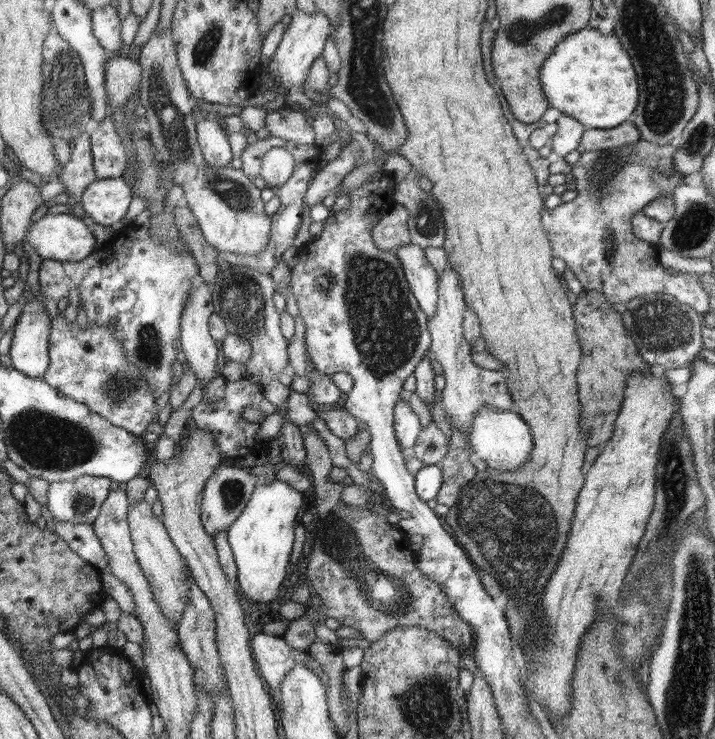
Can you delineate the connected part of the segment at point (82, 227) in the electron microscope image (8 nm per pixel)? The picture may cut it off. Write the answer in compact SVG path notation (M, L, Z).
M46 213L36 223L32 224L29 234L24 241L28 241L32 248L43 259L50 259L60 262L84 261L89 254L96 250L96 238L92 233L93 229L76 217L73 213Z

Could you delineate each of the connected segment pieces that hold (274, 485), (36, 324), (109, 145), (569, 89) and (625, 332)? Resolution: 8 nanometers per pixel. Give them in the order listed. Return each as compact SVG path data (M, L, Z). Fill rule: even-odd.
M274 479L270 484L258 482L243 513L231 524L227 531L227 541L231 546L237 567L240 592L249 602L272 604L286 580L286 568L294 544L296 514L304 496L286 482Z
M34 298L24 304L14 326L9 351L14 369L30 378L43 378L51 363L49 359L50 317L44 301Z
M106 115L91 133L93 169L98 180L120 178L127 170L127 152L114 119Z
M595 25L580 30L578 34L572 34L570 38L566 38L566 42L562 42L562 46L558 46L558 50L555 49L541 66L541 80L542 92L550 106L557 108L561 114L578 119L586 128L616 128L626 122L638 106L638 82L628 52L620 46L616 34L602 36Z
M584 289L578 294L574 306L578 338L582 338L582 370L578 370L578 390L582 390L582 402L586 402L586 430L590 430L590 446L601 449L613 436L621 402L625 398L626 383L634 373L647 375L655 371L637 350L636 340L622 322L622 315L614 309L602 292Z

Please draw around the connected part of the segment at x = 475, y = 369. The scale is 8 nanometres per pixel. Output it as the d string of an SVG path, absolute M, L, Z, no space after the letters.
M450 264L439 274L437 294L439 297L436 316L430 318L429 329L433 335L433 346L430 353L434 360L442 365L444 370L445 388L442 392L442 404L446 411L448 422L452 422L459 430L469 436L474 418L482 406L494 406L498 410L512 408L513 399L509 393L506 375L502 370L488 370L481 368L472 361L470 345L465 340L464 319L468 306L465 303L465 294L462 291L462 280Z

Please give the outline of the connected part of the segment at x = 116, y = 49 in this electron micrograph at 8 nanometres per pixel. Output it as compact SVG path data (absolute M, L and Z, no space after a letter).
M101 6L92 11L93 33L101 41L101 45L114 55L127 54L126 46L120 39L122 19L118 16L117 8Z

